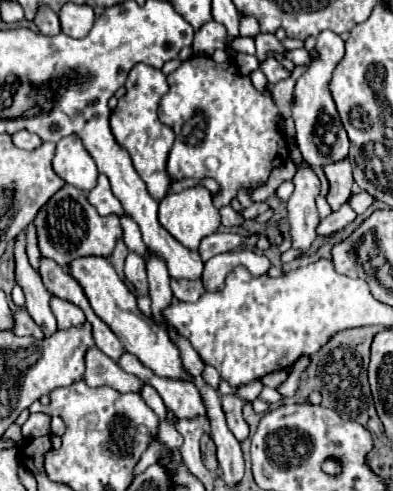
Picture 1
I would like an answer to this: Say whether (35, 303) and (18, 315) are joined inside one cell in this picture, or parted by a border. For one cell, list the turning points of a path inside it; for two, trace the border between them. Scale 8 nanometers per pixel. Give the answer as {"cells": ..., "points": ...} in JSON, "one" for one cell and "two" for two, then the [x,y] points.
{"cells":"two","points":[[25,309],[45,336]]}

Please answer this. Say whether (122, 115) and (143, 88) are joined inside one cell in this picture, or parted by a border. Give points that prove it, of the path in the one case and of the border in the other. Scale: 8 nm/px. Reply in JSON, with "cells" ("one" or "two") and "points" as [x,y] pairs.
{"cells":"one","points":[[137,102],[139,93]]}

